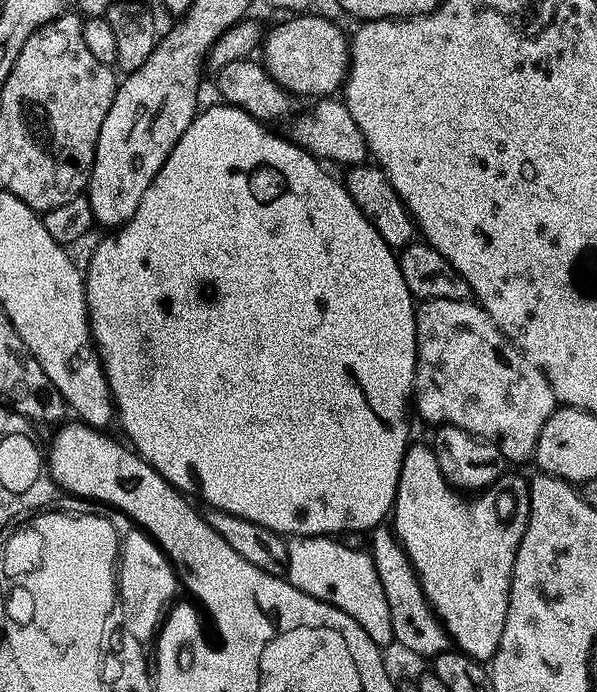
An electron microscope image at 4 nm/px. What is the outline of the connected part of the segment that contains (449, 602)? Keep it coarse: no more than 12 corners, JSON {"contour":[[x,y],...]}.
{"contour":[[409,447],[394,529],[471,660],[502,646],[527,479],[471,504]]}

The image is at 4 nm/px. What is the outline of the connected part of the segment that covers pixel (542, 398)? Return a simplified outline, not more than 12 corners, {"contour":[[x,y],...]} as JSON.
{"contour":[[479,304],[417,307],[414,408],[535,457],[544,371]]}

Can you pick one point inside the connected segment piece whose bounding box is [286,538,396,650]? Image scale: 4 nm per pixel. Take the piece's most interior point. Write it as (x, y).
(327, 569)

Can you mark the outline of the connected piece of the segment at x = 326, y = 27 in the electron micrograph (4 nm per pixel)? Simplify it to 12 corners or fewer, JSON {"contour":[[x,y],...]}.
{"contour":[[316,14],[267,33],[262,63],[293,97],[332,98],[349,33]]}

